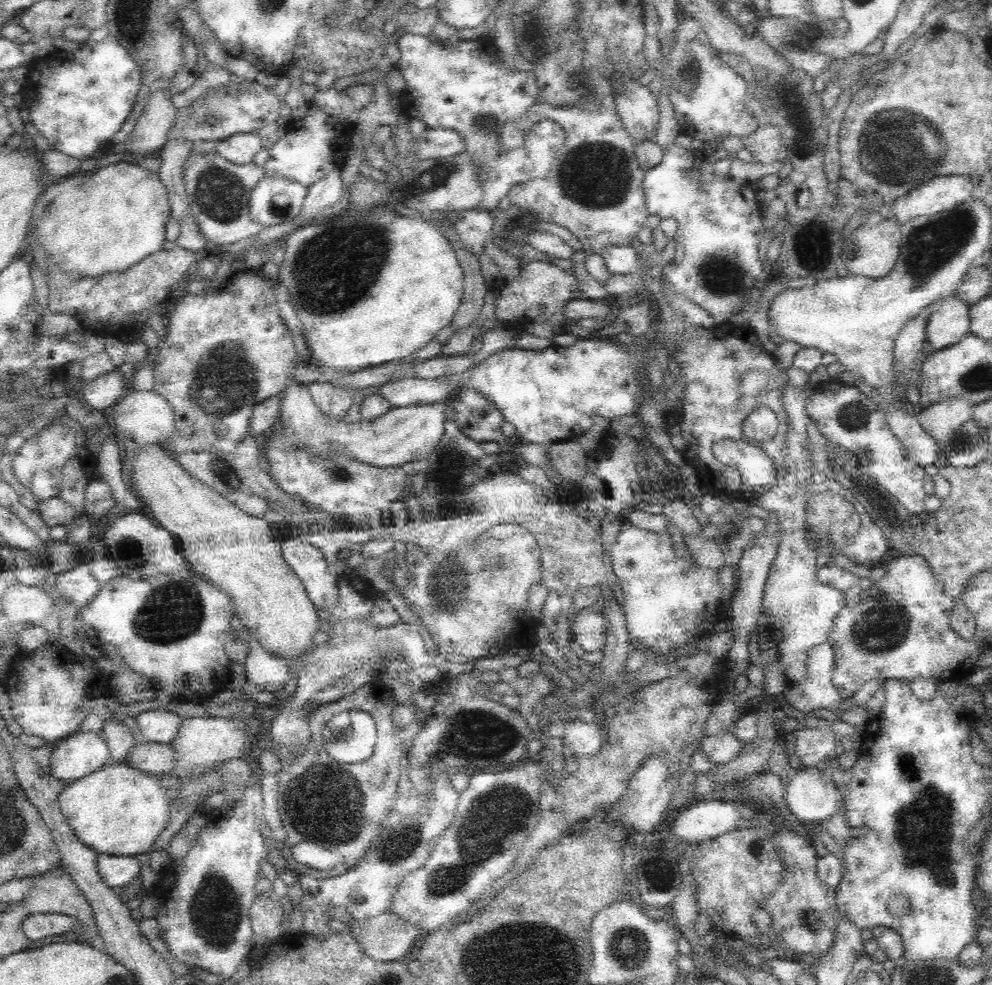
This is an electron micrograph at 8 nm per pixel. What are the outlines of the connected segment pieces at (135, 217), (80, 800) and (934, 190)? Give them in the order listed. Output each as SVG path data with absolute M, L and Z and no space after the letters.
M119 161L110 166L100 167L98 172L93 174L82 174L82 176L70 176L60 179L58 182L49 184L49 188L42 192L42 196L36 200L32 218L30 220L30 228L28 229L28 238L30 244L36 242L44 249L47 260L52 259L58 268L62 269L66 275L73 276L74 278L81 277L98 277L106 275L108 272L115 272L116 270L127 270L130 266L137 264L140 260L152 256L154 253L162 250L162 244L166 240L166 224L171 218L171 207L168 189L162 182L161 176L157 172L151 172L142 165L130 164L130 162Z
M109 762L100 770L64 785L64 790L59 794L61 813L78 840L96 853L112 856L148 853L158 834L168 825L171 801L166 796L166 789L162 787L158 777L130 767L126 762L117 765Z
M969 175L936 176L894 202L892 210L902 226L914 217L930 217L969 203L975 184Z

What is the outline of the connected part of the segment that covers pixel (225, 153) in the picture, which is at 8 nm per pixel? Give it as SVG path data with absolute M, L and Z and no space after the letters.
M254 131L234 134L218 141L213 150L234 164L250 164L262 148L261 136Z

